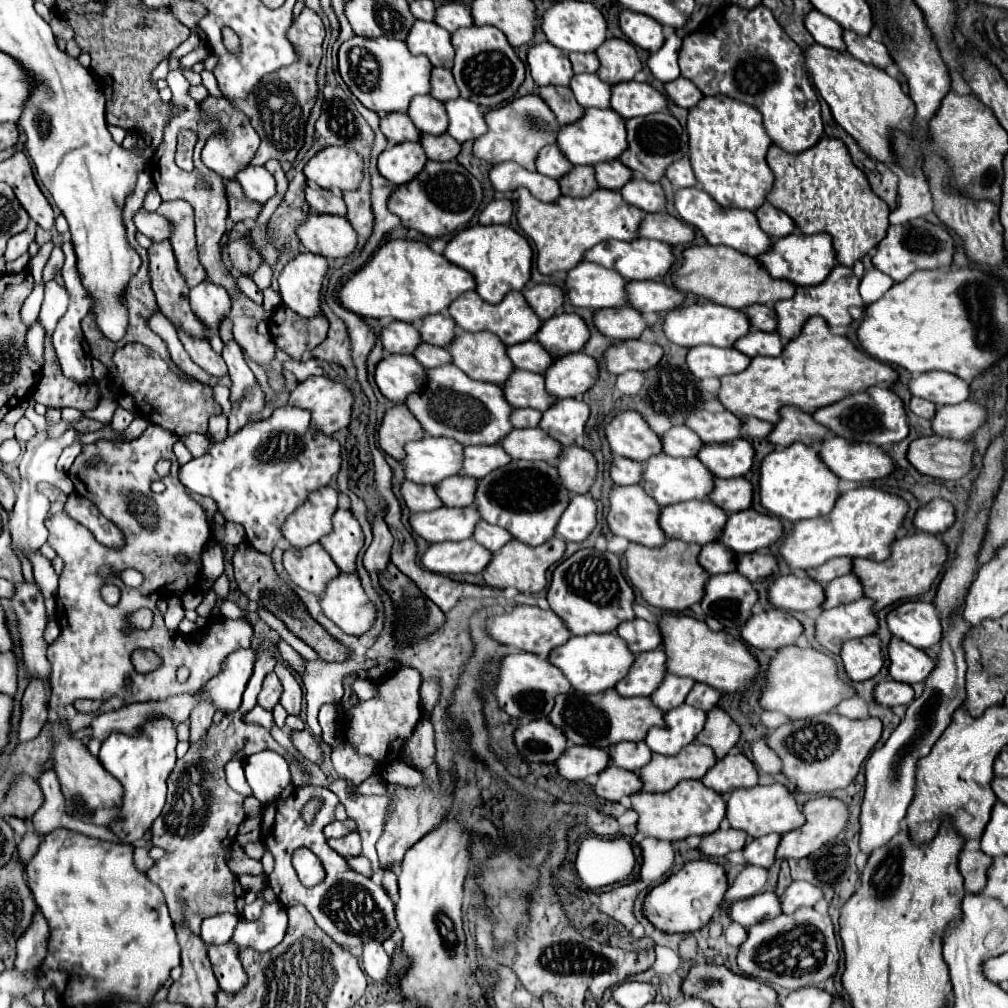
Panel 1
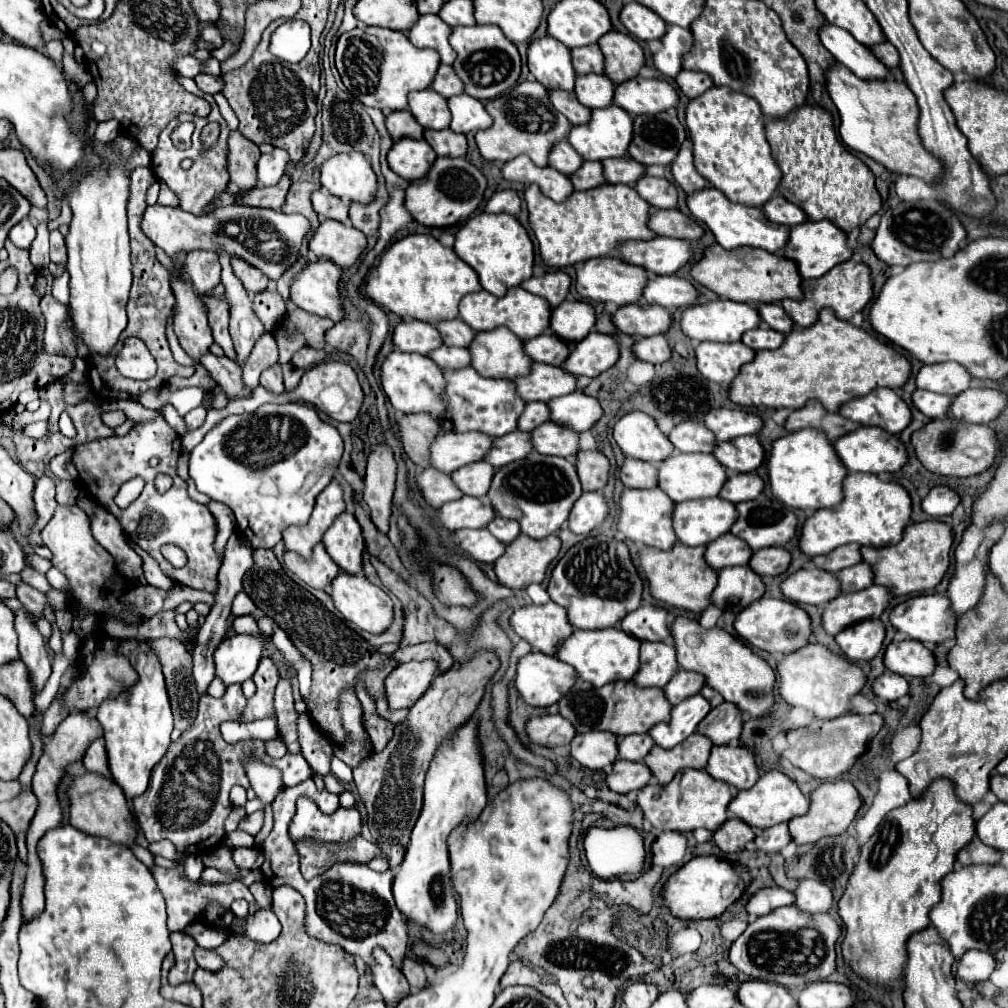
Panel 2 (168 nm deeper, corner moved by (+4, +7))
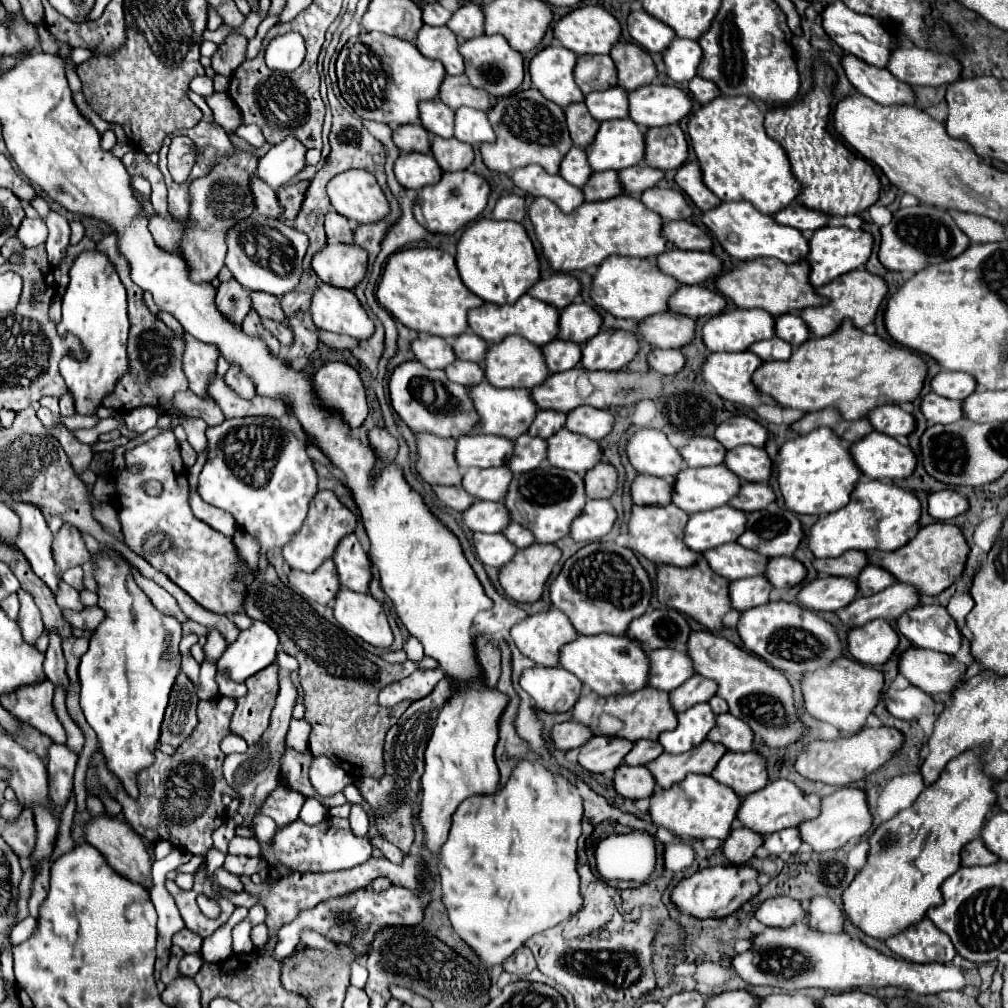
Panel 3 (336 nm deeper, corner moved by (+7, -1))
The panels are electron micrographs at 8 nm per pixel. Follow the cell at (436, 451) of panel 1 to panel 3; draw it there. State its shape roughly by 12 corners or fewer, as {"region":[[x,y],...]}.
{"region":[[489,434],[457,442],[461,468],[503,466],[513,440]]}

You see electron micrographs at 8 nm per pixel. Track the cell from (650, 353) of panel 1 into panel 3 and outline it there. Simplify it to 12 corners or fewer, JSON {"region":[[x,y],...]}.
{"region":[[659,350],[649,354],[649,366],[665,376],[685,366],[681,350]]}

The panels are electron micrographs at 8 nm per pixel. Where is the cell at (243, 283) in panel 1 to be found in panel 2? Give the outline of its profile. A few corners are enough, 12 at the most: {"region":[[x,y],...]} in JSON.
{"region":[[276,291],[255,295],[253,310],[266,330],[286,314],[286,302]]}

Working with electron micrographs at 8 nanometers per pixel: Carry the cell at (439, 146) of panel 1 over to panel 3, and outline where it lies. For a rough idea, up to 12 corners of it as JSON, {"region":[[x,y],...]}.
{"region":[[435,136],[431,152],[443,172],[467,170],[473,148]]}

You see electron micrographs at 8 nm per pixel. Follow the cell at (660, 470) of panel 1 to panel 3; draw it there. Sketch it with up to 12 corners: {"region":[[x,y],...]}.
{"region":[[727,466],[685,468],[673,504],[687,514],[729,504],[741,478]]}

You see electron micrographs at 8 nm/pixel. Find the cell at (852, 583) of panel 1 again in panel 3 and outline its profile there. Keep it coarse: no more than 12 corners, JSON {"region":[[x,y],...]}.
{"region":[[869,564],[857,578],[859,596],[895,584],[895,576]]}

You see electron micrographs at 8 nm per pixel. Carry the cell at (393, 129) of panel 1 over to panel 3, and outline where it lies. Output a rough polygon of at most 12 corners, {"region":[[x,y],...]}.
{"region":[[421,124],[393,132],[401,152],[429,152],[431,134]]}

